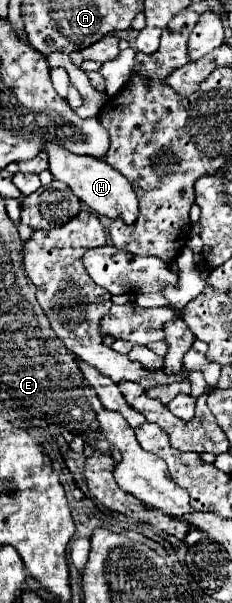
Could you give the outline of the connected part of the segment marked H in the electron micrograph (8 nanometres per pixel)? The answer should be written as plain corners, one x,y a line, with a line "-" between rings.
52,142
44,146
44,152
50,156
50,172
54,174
54,178
66,182
70,190
94,212
104,214
108,218
122,218
126,224
132,224
136,220
138,200
132,190
132,184
102,158
86,158
80,154
70,154
70,150

